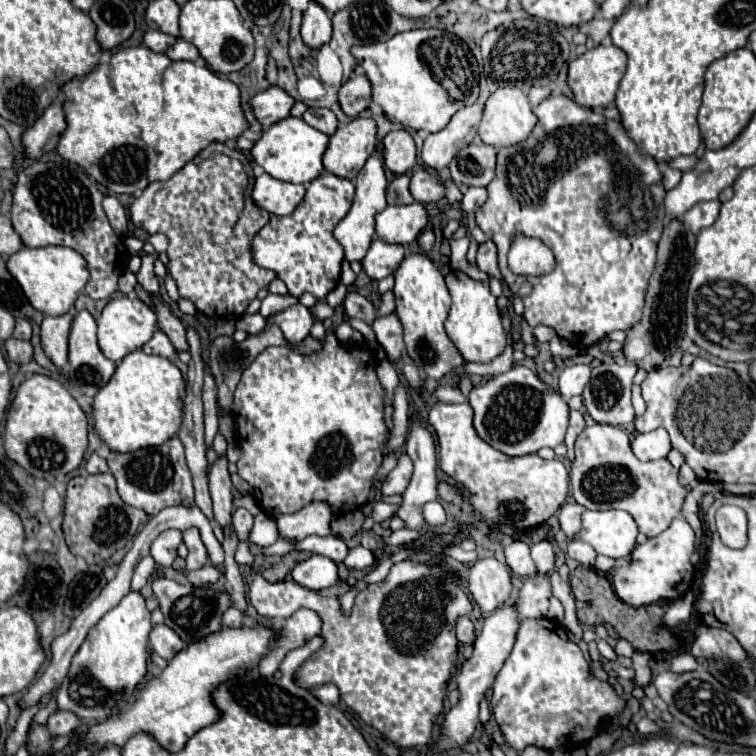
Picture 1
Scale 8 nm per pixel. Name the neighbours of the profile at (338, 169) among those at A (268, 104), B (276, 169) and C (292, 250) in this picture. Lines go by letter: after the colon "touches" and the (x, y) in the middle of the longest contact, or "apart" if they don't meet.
A: apart
B: touches (323, 154)
C: touches (339, 177)

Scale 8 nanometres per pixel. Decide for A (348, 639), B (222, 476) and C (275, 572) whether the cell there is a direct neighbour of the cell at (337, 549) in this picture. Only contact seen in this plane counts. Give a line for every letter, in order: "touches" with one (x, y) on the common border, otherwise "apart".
A: apart
B: apart
C: touches (304, 550)

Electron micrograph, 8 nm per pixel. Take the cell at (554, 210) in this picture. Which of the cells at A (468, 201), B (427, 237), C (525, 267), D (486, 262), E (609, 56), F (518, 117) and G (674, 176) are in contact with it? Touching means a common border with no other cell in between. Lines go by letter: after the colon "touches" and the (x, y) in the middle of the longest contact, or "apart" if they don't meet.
A: touches (484, 203)
B: apart
C: touches (543, 243)
D: touches (496, 255)
E: touches (585, 106)
F: touches (527, 136)
G: touches (661, 180)

